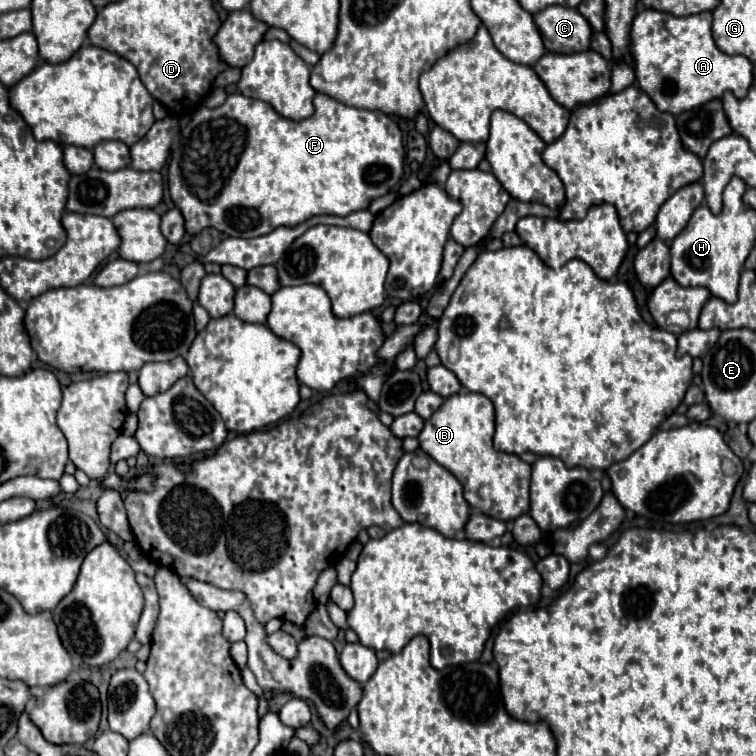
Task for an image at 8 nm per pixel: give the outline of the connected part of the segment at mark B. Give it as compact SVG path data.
M458 392L452 394L444 400L444 404L426 420L418 440L420 448L434 458L440 466L450 470L458 482L464 488L464 498L470 504L470 508L480 510L482 514L496 518L496 520L514 520L522 514L528 514L528 488L530 488L530 474L532 466L520 460L516 454L506 454L506 452L496 452L492 446L492 436L494 436L494 406L484 394L474 394L474 392Z

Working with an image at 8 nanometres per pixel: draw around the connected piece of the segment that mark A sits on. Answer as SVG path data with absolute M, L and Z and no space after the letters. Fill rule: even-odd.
M640 8L632 22L632 56L634 56L634 74L636 80L652 102L670 114L686 112L688 108L698 108L708 100L720 98L724 92L732 92L736 98L744 98L752 84L752 62L744 56L728 56L720 52L712 38L712 14L700 12L694 16L672 16L652 8Z

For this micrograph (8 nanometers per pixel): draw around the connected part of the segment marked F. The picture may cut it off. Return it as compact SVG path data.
M240 92L230 94L226 98L226 102L220 108L206 108L202 106L190 120L190 124L180 132L180 138L174 142L172 146L172 156L170 156L170 164L168 164L168 192L172 202L180 208L184 222L186 222L186 232L188 234L198 234L204 228L216 228L218 232L224 232L228 236L242 236L242 238L256 238L262 234L272 232L272 228L278 226L296 226L304 220L308 220L310 216L318 216L318 214L334 214L334 216L348 216L356 210L366 210L368 204L374 198L386 196L394 184L398 184L398 180L402 178L402 164L404 164L404 146L402 146L402 132L400 128L384 114L378 110L362 110L362 108L352 108L346 106L326 94L316 94L314 96L314 114L306 120L294 122L288 120L284 116L280 116L270 104L262 102L262 100L252 100L242 96Z

